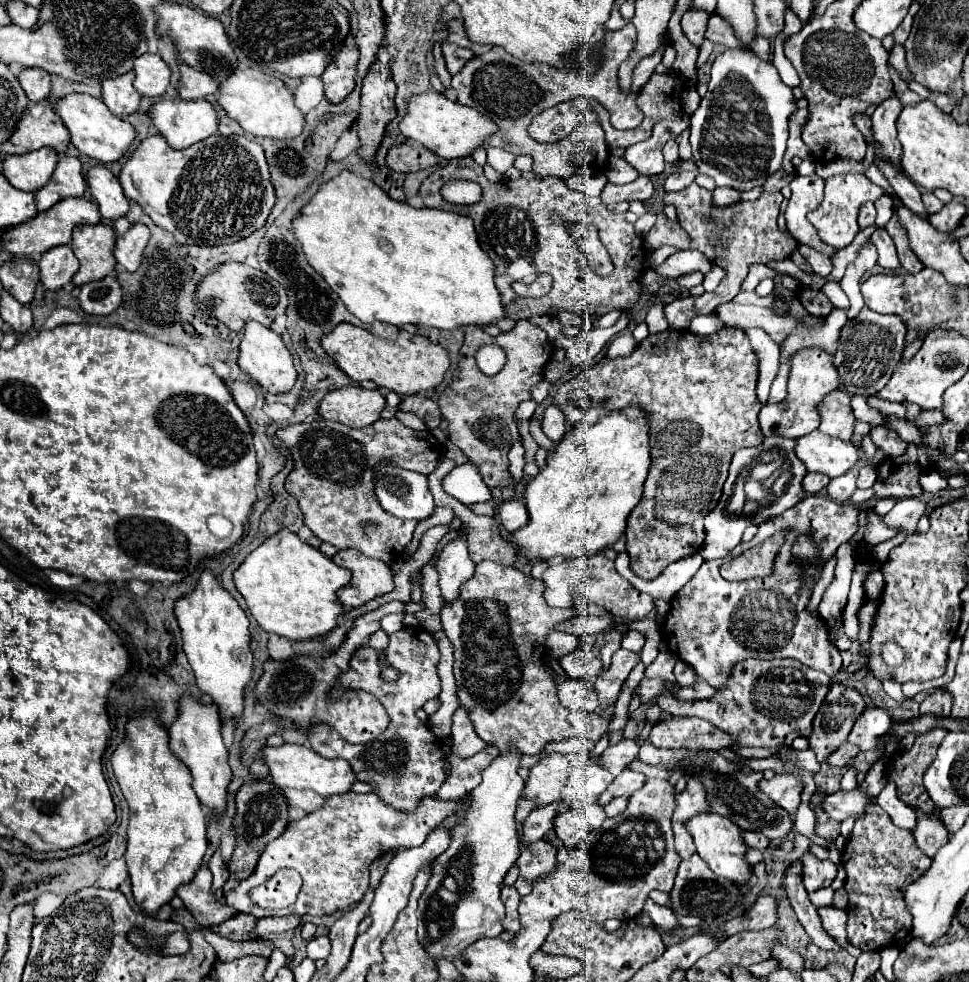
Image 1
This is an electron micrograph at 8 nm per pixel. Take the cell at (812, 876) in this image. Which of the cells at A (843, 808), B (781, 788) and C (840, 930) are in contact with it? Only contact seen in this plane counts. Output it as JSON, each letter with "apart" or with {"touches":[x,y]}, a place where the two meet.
{"A":"apart","B":"apart","C":"apart"}

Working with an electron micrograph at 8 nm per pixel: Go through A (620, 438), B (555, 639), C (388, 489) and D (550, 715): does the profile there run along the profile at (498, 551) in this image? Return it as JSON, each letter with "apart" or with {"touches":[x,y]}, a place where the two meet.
{"A":{"touches":[512,542]},"B":"apart","C":{"touches":[430,491]},"D":{"touches":[495,561]}}

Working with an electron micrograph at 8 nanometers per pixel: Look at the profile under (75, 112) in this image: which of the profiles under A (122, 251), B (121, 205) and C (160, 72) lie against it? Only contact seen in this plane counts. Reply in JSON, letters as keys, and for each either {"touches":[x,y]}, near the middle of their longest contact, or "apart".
{"A":"apart","B":{"touches":[102,164]},"C":"apart"}

